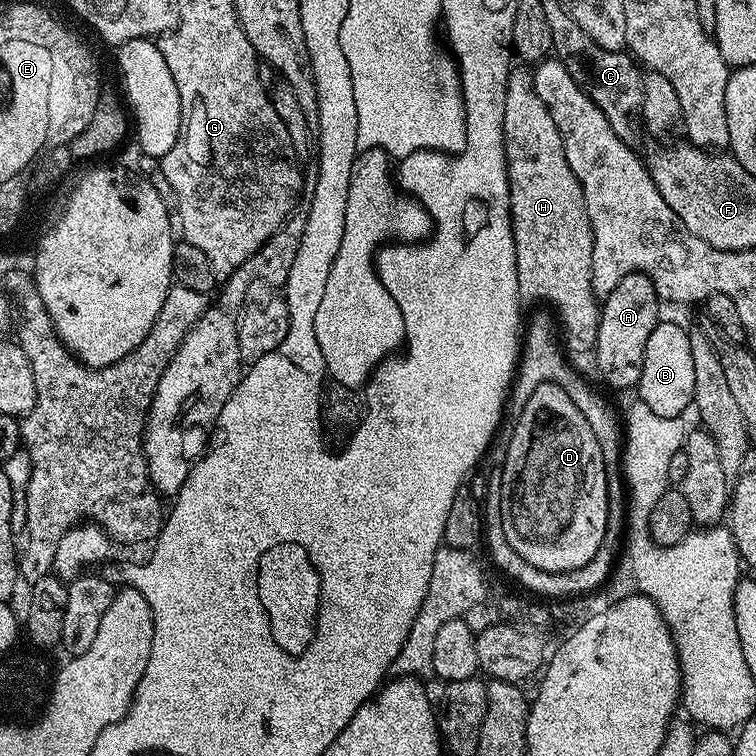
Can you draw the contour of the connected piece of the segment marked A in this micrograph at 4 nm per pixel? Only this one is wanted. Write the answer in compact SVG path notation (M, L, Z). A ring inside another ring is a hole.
M645 272L626 274L626 278L622 278L622 282L618 282L618 286L614 286L614 290L610 290L610 294L603 297L596 322L594 361L596 360L597 366L600 367L605 382L612 388L635 389L639 385L642 374L642 358L646 354L646 338L650 338L654 326L661 323L662 320L660 296L656 293L656 284L657 281L653 277L647 276Z

